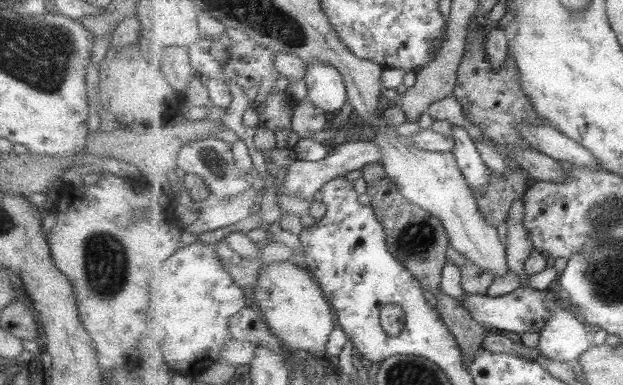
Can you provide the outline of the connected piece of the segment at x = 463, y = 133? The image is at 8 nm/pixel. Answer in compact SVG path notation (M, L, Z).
M454 125L453 133L458 143L453 152L459 158L460 168L468 184L474 190L482 190L483 187L488 190L493 183L493 171L482 157L480 148L464 127Z

